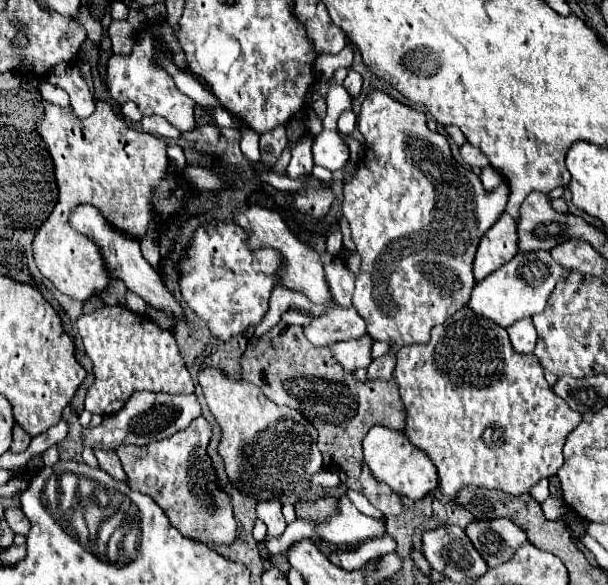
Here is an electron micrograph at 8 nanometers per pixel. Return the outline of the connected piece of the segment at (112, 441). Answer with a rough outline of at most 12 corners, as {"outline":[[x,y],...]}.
{"outline":[[134,393],[84,427],[84,445],[118,449],[172,437],[200,417],[196,395]]}

